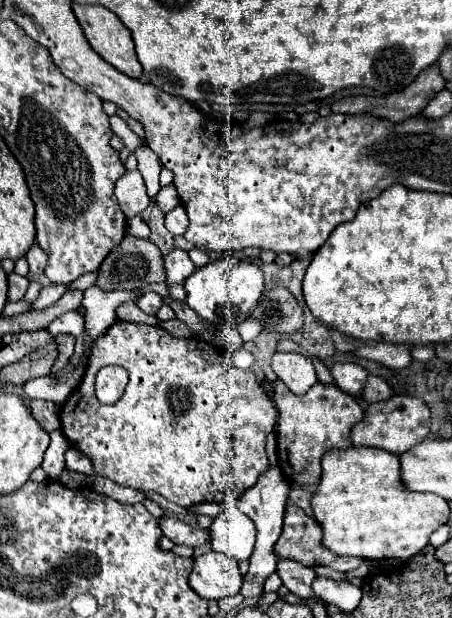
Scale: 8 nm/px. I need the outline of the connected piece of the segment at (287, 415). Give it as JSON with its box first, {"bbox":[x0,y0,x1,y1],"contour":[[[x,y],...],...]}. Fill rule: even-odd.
{"bbox":[272,379,364,485],"contour":[[[280,379],[274,381],[272,397],[278,409],[276,437],[282,473],[296,485],[318,485],[322,455],[330,449],[346,449],[352,445],[350,429],[364,415],[360,403],[336,385],[324,383],[316,383],[306,395],[294,395]]]}

